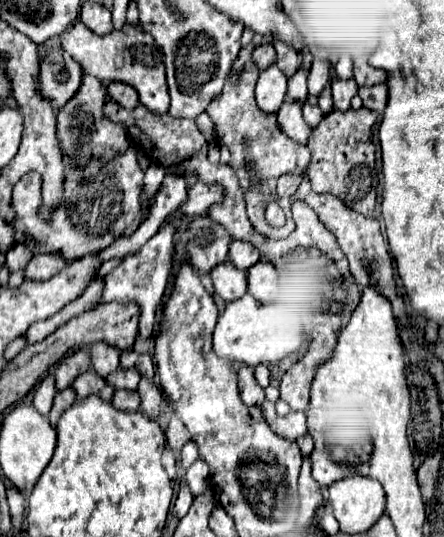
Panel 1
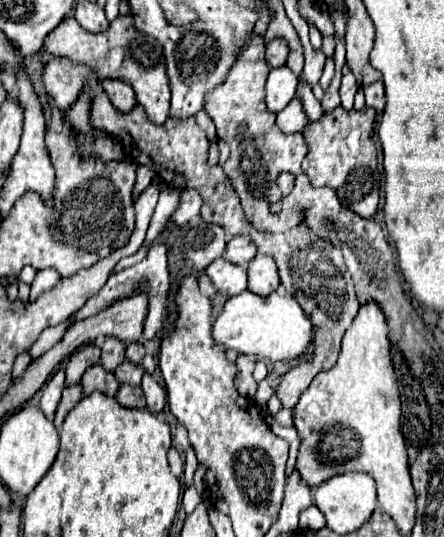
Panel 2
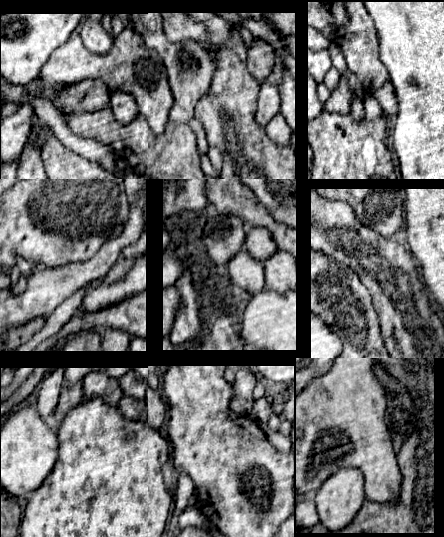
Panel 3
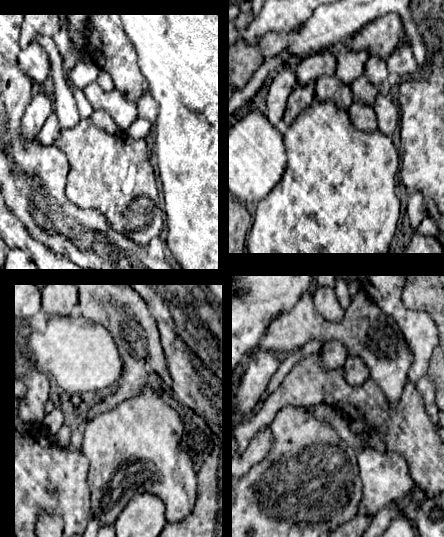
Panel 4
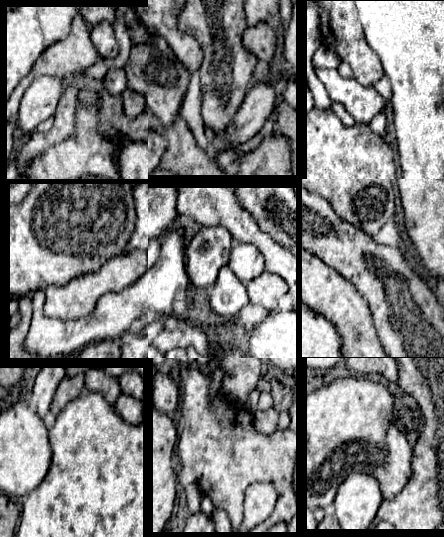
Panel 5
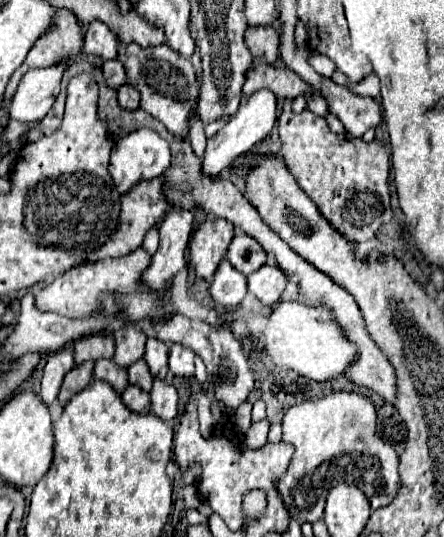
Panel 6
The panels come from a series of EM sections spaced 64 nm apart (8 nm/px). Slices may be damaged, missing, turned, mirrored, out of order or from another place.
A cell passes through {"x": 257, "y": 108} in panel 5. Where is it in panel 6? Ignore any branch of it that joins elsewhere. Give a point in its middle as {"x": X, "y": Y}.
{"x": 254, "y": 122}

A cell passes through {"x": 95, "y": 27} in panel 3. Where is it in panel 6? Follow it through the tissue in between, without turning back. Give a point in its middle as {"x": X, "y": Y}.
{"x": 100, "y": 41}

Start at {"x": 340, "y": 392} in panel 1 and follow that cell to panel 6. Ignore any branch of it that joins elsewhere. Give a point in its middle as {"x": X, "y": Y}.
{"x": 336, "y": 440}

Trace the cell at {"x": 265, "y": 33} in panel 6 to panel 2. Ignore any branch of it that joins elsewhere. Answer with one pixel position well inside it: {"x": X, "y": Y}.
{"x": 277, "y": 51}

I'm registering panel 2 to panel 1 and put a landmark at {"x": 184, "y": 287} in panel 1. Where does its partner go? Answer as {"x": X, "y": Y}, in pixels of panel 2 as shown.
{"x": 182, "y": 285}

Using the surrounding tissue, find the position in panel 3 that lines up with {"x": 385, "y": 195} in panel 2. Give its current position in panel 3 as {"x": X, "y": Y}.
{"x": 406, "y": 212}

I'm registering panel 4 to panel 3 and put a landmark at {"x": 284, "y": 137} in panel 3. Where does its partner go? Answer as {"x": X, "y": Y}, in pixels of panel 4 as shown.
{"x": 58, "y": 140}

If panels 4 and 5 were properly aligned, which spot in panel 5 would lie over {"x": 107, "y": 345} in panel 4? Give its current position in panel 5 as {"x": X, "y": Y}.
{"x": 320, "y": 328}

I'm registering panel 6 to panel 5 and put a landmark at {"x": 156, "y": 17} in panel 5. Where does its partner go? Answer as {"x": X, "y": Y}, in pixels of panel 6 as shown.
{"x": 156, "y": 21}

